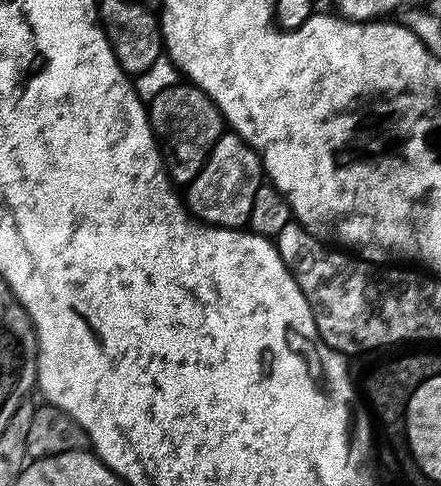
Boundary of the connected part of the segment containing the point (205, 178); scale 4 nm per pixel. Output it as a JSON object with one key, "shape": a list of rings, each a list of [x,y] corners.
{"shape":[[[225,131],[205,158],[205,166],[199,171],[197,178],[187,187],[187,208],[198,221],[206,221],[209,225],[218,225],[224,229],[240,229],[249,224],[251,202],[255,200],[255,191],[259,191],[262,184],[263,170],[257,152],[236,133]]]}

